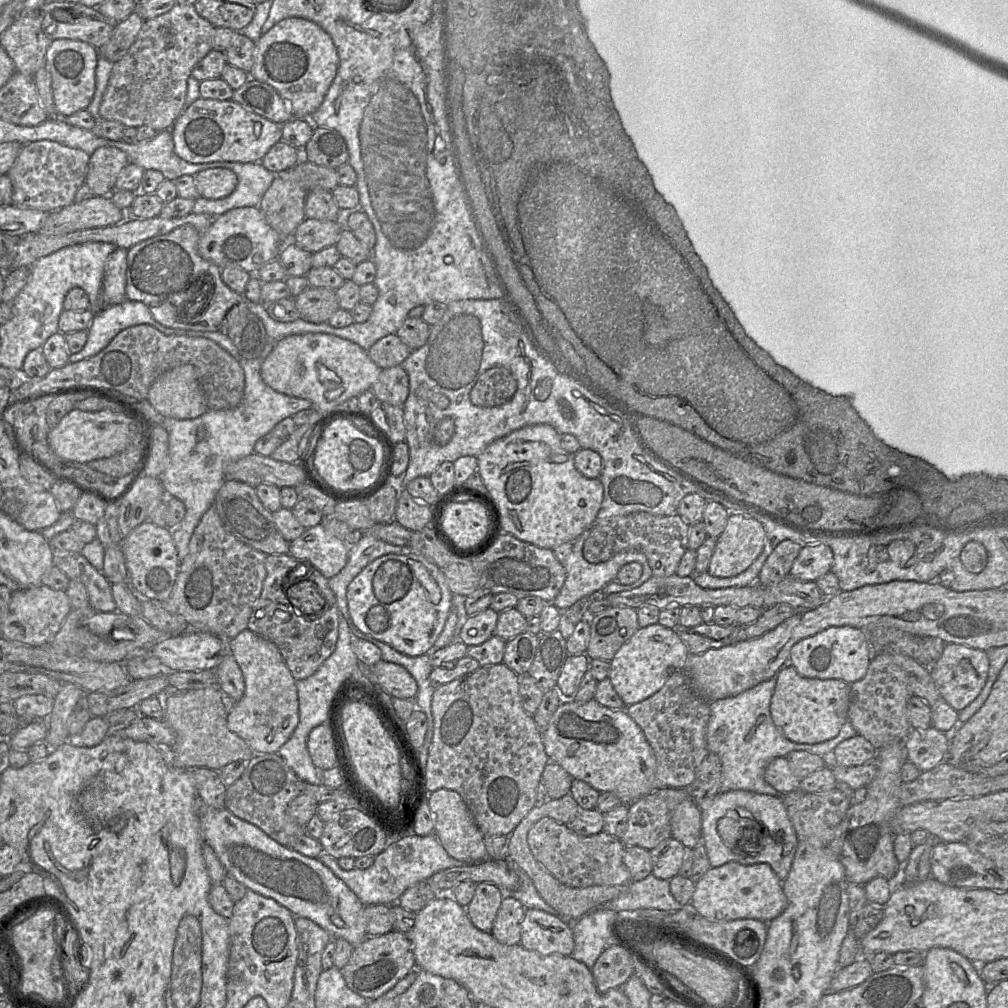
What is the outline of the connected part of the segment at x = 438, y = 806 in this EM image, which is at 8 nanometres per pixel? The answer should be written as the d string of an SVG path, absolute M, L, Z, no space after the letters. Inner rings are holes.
M446 788L438 789L428 793L428 803L435 817L434 834L452 858L464 864L474 864L489 859L485 848L484 835L458 792Z

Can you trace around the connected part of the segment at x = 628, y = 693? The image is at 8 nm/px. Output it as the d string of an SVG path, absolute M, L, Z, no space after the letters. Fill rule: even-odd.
M659 623L639 628L610 661L608 678L624 704L631 706L657 693L670 676L684 671L688 650L675 629Z

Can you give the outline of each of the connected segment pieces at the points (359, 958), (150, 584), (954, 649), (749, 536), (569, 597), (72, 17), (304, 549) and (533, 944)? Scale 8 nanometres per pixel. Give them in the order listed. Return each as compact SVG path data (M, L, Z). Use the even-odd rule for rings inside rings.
M391 930L381 936L366 937L353 948L347 964L340 969L347 986L367 1000L375 1000L416 969L412 944L405 933Z
M145 521L122 540L121 550L125 557L131 587L153 602L165 601L172 591L180 566L171 530Z
M946 644L939 660L930 667L931 677L942 698L958 712L978 697L987 682L988 672L986 651L961 644Z
M740 509L741 512L730 512L725 529L716 540L715 549L711 557L707 572L720 578L734 577L744 572L760 555L765 543L765 531L760 522L754 519L753 514Z
M591 529L583 532L574 542L570 555L565 559L563 566L566 571L566 580L557 595L552 602L560 611L565 611L571 607L575 602L583 597L595 598L599 595L608 596L610 594L619 593L623 591L630 591L641 586L650 577L653 576L652 570L648 564L645 554L639 551L622 551L614 555L612 558L605 562L598 564L592 564L585 560L583 556L583 545L587 537L589 536ZM637 562L642 565L642 574L640 578L632 584L623 585L615 581L619 570L625 564Z
M48 1L44 5L41 28L43 33L51 40L78 40L97 49L110 39L116 24L104 17L97 8L69 1Z
M320 523L307 528L298 538L291 541L289 554L308 562L325 578L330 579L346 565L349 547Z
M526 909L521 921L520 944L542 955L570 956L574 950L572 924L558 915L539 909Z

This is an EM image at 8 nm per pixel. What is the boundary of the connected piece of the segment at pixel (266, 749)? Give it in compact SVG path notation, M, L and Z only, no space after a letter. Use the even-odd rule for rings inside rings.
M249 629L229 641L229 653L243 673L245 691L227 714L228 729L242 738L254 754L277 753L299 723L296 680L277 646Z

